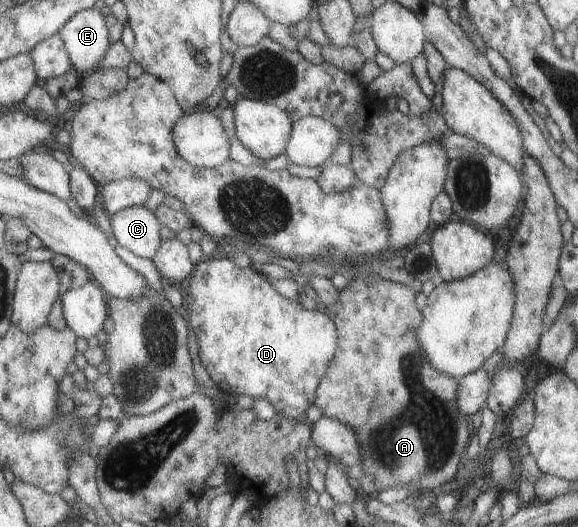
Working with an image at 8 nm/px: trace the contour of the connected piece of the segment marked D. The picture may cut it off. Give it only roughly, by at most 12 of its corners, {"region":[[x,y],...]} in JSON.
{"region":[[202,259],[185,285],[221,393],[307,420],[339,331],[271,276]]}

